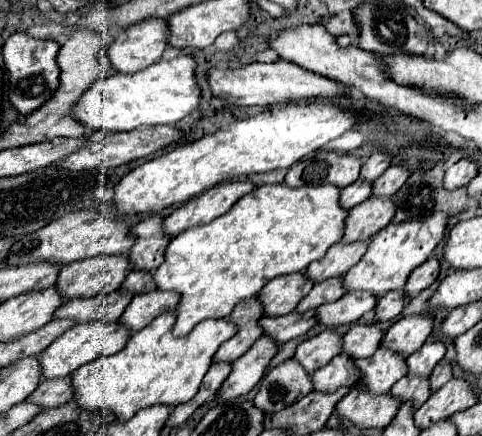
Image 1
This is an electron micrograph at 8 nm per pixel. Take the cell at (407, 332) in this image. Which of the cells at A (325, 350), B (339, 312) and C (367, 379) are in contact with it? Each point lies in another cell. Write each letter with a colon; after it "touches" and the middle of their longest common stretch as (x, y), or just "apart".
A: apart
B: apart
C: touches (394, 350)

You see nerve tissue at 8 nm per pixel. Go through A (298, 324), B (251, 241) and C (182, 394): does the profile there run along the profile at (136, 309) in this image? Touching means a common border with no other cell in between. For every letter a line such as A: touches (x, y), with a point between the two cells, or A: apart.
A: apart
B: touches (173, 291)
C: touches (152, 320)

